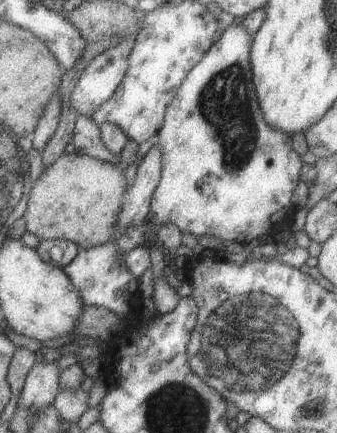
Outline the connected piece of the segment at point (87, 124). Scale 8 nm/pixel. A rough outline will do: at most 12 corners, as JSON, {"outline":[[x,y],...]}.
{"outline":[[76,116],[72,139],[75,149],[90,157],[120,163],[100,139],[99,125]]}

